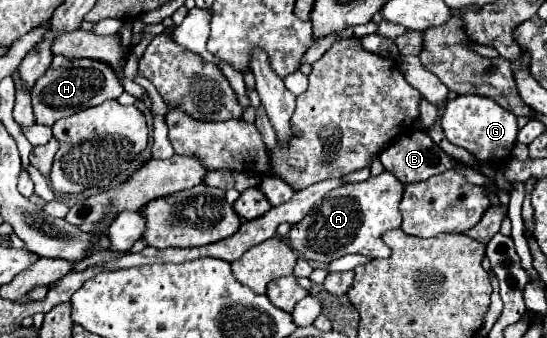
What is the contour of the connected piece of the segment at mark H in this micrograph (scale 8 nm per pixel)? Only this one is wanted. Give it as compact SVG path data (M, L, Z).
M53 56L51 66L31 88L35 122L43 126L53 126L59 118L67 118L91 106L99 106L101 102L119 98L121 94L123 94L123 86L119 84L119 80L115 80L115 72L111 72L107 64L99 64L95 60L83 60L83 58L67 60L65 56Z

